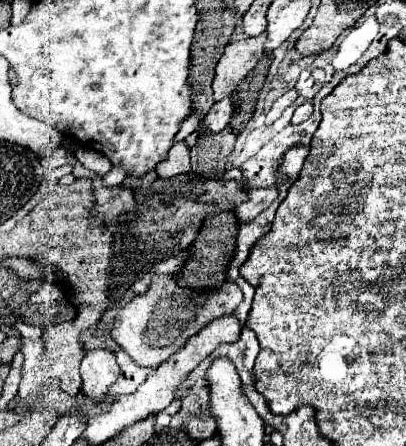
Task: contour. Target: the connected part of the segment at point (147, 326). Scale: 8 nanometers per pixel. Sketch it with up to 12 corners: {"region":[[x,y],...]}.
{"region":[[169,275],[119,309],[111,337],[157,367],[243,299],[187,293]]}

